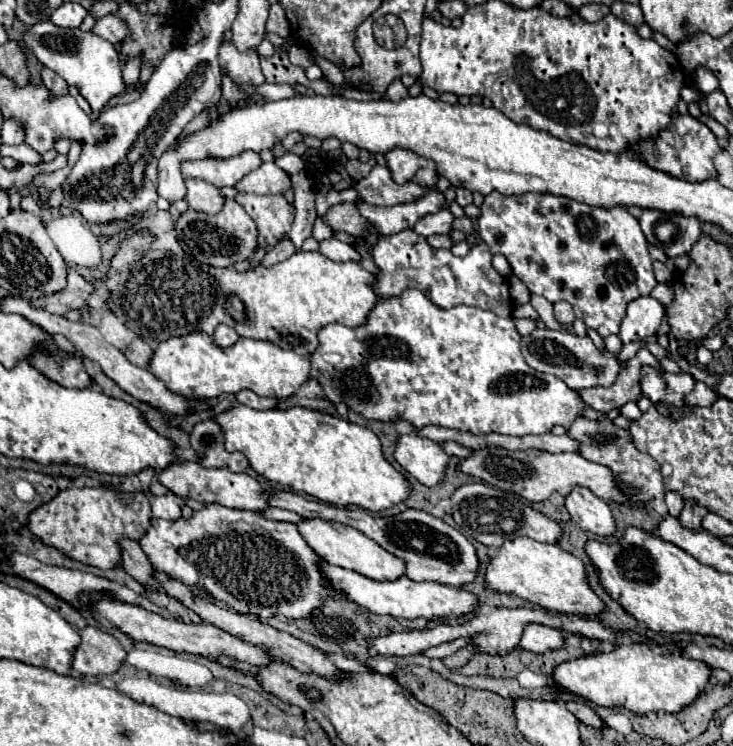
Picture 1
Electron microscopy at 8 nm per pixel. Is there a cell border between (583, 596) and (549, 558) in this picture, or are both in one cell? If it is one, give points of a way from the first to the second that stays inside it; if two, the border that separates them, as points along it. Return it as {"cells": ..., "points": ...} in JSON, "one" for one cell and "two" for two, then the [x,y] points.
{"cells":"one","points":[[566,587]]}

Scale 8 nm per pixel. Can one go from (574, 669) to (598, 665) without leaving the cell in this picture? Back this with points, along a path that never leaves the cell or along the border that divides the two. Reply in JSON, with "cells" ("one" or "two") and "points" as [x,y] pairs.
{"cells":"one","points":[[586,670]]}

